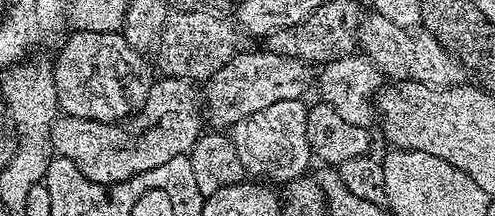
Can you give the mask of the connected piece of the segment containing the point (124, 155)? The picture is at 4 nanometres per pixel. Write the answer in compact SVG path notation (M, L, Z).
M163 75L152 84L151 94L138 113L122 123L60 116L51 129L51 148L72 161L89 180L112 185L190 154L195 140L204 132L203 121L205 125L200 90L182 77Z

